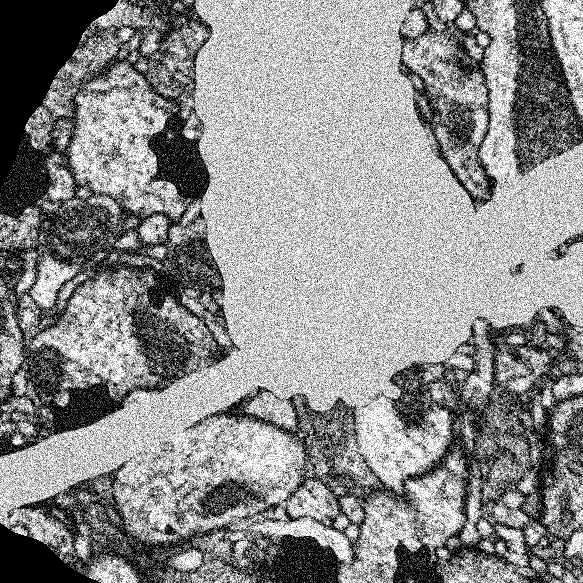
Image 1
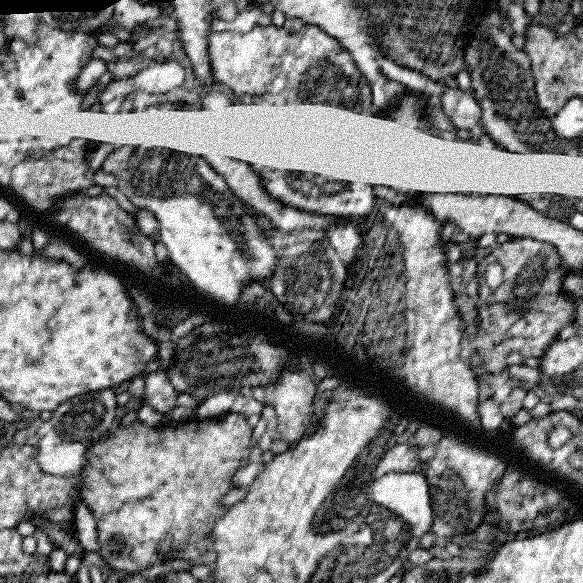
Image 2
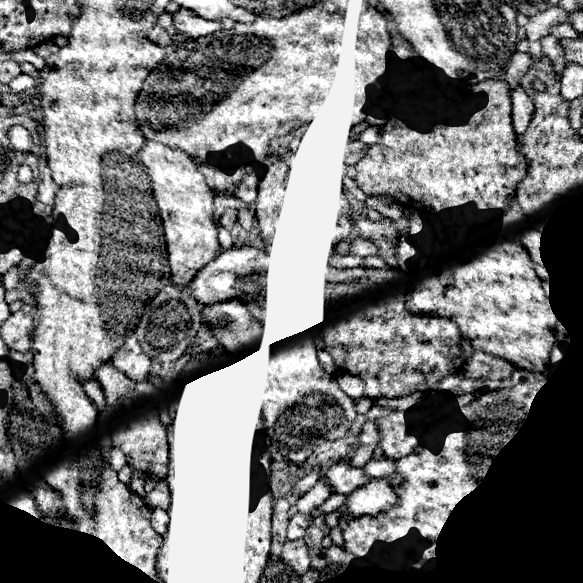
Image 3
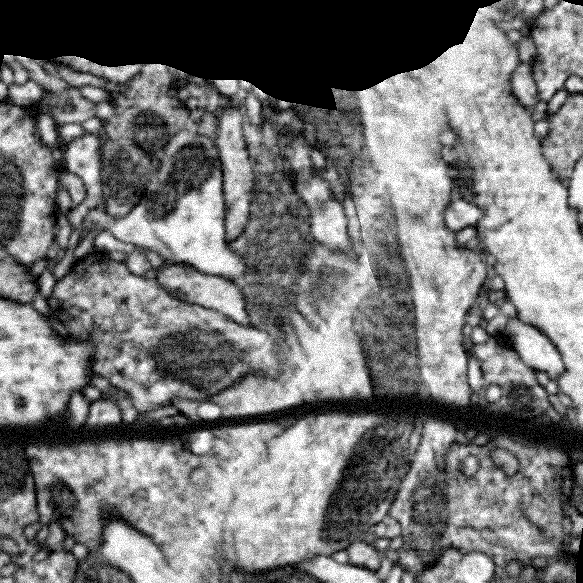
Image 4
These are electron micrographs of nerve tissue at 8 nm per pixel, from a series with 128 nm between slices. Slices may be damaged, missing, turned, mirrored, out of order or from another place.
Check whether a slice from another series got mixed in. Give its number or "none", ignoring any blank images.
none

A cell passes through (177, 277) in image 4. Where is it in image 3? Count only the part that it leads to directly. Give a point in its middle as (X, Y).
(230, 321)

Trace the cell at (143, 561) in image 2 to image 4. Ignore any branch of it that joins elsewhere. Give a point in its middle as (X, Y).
(82, 458)

